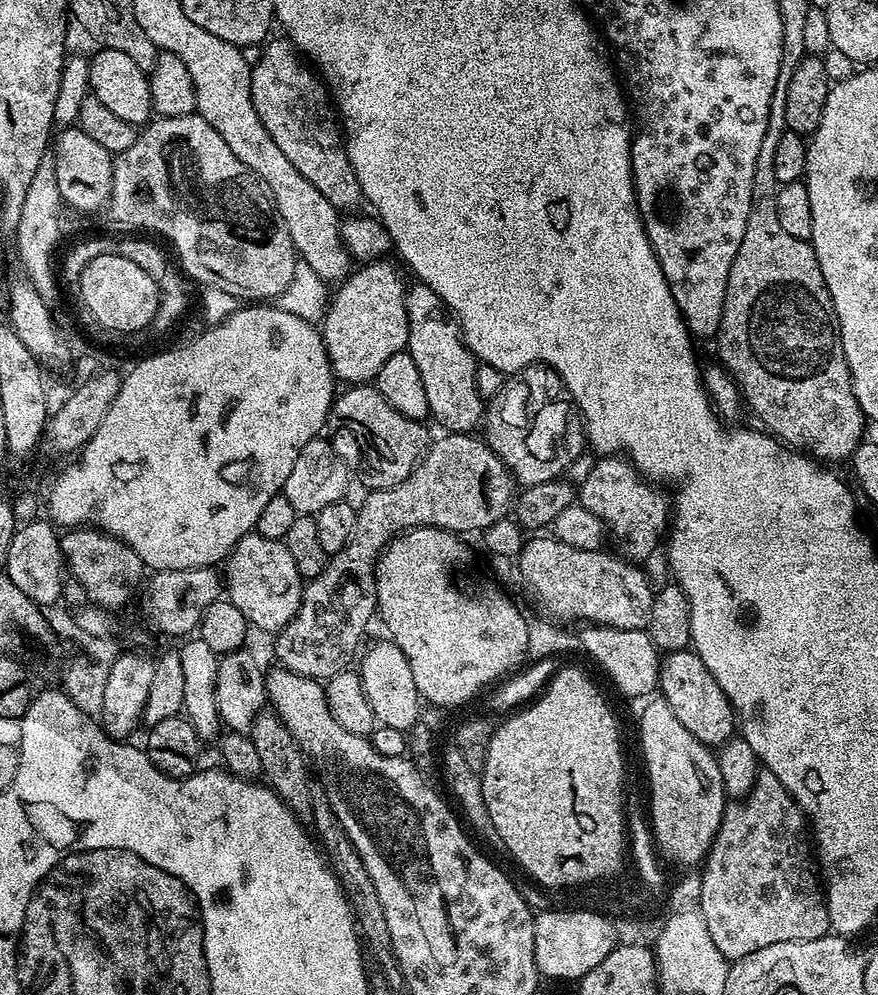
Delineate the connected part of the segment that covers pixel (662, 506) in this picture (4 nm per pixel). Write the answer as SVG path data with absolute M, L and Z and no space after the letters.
M613 454L597 459L586 482L579 484L578 503L604 523L607 535L616 539L615 551L623 559L644 562L640 560L646 559L659 544L661 547L670 522L669 497L659 491L663 492L645 480L627 459Z

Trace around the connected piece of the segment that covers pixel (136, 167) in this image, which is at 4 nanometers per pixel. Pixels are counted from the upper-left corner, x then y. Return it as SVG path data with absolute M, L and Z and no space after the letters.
M199 114L190 116L162 116L153 119L151 122L143 125L142 131L137 135L134 146L130 146L130 150L122 150L115 153L112 161L111 208L113 218L118 223L125 224L128 227L125 229L144 230L140 228L149 228L152 232L161 232L176 247L176 252L180 255L180 260L178 259L179 267L189 277L192 275L200 283L200 286L218 287L219 290L224 290L226 294L236 297L237 301L273 301L283 294L283 291L290 286L292 279L295 278L298 253L292 244L290 234L286 230L284 220L278 214L276 203L266 186L266 182L262 182L262 178L258 178L258 174L254 174L254 170L250 170L250 166L246 166L236 157L234 150L230 150L230 146L226 146L225 140L222 139L222 134L218 134L218 130L214 130L214 126L210 126L210 122L203 120Z

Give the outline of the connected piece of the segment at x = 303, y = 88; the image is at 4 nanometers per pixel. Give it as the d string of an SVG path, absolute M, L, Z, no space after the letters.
M287 38L269 39L263 45L261 54L252 64L250 94L266 134L274 138L274 143L288 161L311 182L320 193L338 210L352 208L361 203L358 178L350 166L348 152L344 149L345 137L338 113L328 95L323 80L296 51Z

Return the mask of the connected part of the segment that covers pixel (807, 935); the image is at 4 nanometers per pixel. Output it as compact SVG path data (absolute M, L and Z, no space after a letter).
M770 771L757 772L751 792L725 807L700 876L702 892L698 909L714 944L729 962L754 954L762 946L774 946L774 942L798 942L829 935L828 901L824 898L822 876L814 859L809 821L786 786Z

